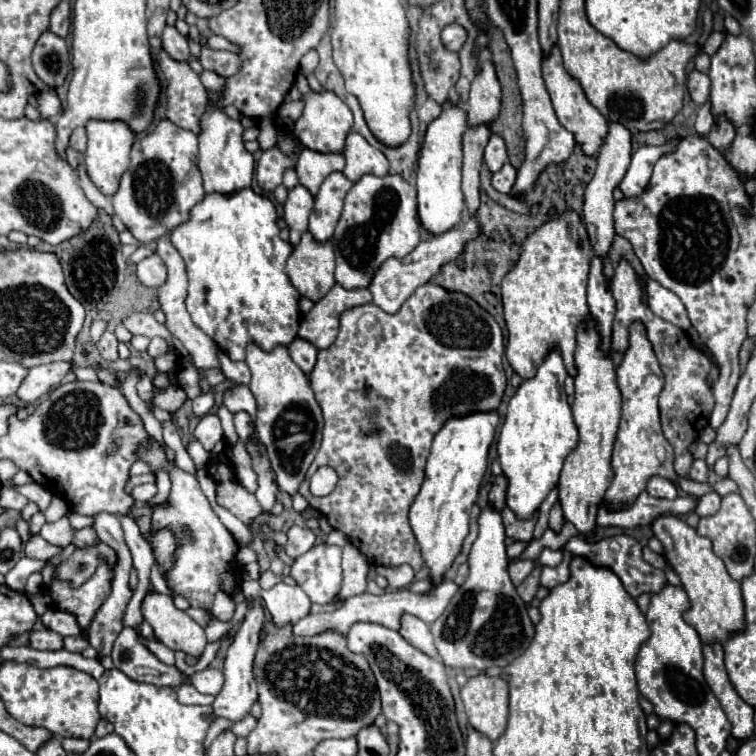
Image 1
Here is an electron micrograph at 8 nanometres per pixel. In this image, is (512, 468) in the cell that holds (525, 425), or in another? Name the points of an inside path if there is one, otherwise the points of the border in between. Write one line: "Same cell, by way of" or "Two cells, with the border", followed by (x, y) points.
Same cell, by way of (518, 455)

